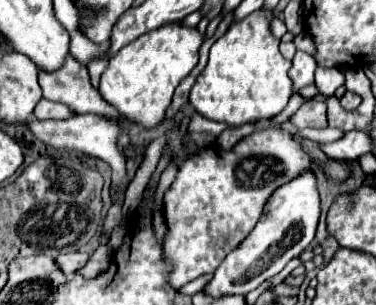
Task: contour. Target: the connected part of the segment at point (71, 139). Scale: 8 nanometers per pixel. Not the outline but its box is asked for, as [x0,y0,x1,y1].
[26,114,130,234]

